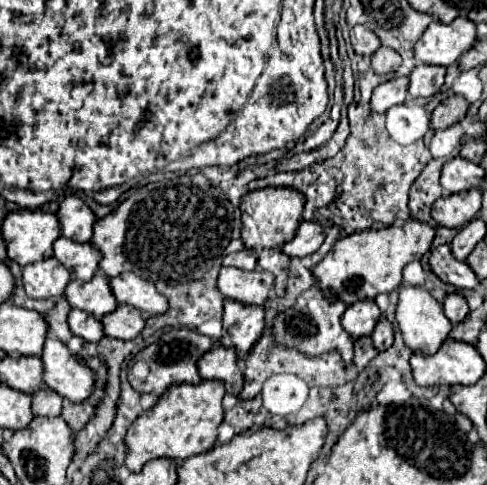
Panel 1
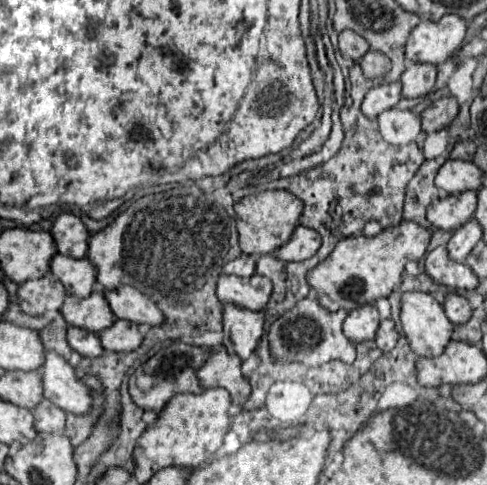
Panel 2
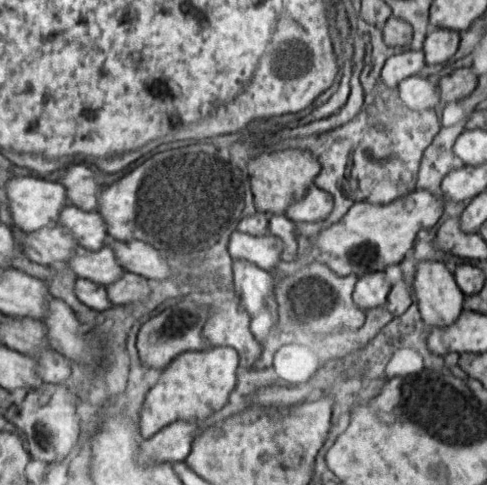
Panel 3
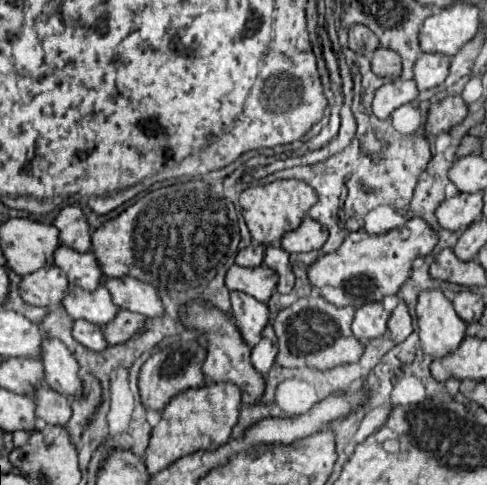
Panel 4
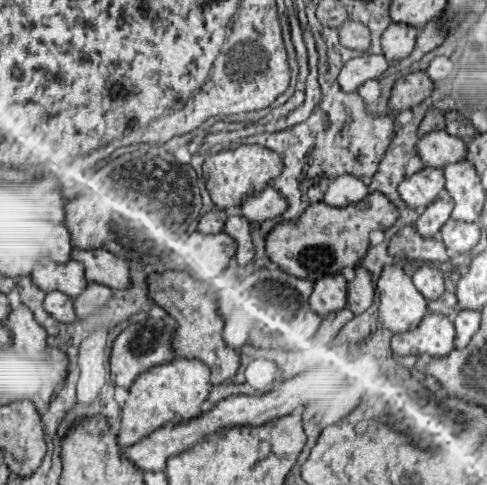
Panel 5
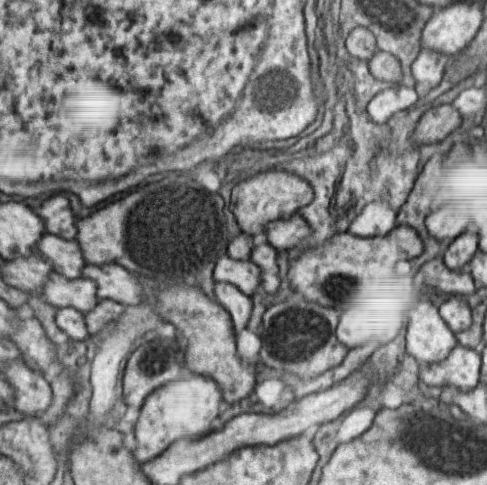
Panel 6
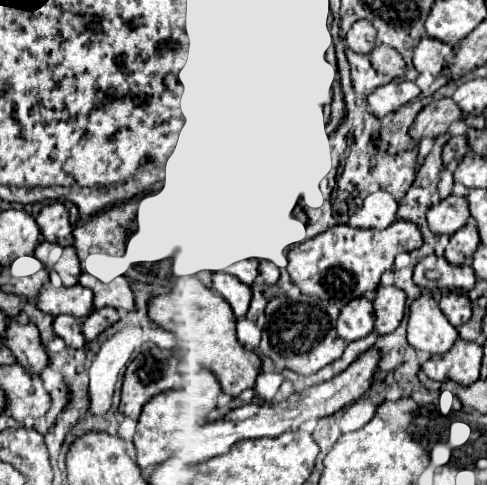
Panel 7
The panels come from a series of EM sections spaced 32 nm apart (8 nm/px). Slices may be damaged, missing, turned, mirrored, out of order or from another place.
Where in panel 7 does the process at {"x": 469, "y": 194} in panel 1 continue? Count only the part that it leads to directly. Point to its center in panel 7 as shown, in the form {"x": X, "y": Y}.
{"x": 447, "y": 218}

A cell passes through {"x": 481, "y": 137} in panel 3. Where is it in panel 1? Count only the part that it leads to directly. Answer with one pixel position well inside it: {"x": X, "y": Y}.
{"x": 459, "y": 176}

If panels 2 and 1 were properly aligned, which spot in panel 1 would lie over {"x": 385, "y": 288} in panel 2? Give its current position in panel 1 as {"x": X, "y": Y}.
{"x": 385, "y": 285}

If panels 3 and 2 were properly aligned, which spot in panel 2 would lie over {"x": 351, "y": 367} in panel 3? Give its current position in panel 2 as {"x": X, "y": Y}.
{"x": 343, "y": 403}

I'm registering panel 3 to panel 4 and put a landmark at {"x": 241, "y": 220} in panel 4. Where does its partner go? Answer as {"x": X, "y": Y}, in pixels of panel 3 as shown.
{"x": 246, "y": 185}

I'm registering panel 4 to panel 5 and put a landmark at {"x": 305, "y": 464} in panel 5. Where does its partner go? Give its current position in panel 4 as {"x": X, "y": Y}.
{"x": 336, "y": 483}

